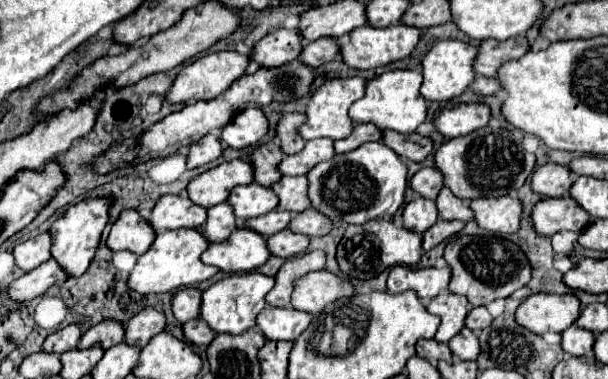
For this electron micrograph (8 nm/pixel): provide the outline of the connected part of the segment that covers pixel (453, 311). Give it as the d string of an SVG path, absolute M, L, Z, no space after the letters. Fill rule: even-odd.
M440 292L434 300L426 304L426 310L442 320L434 340L448 342L464 328L464 318L468 314L468 300L452 292Z

